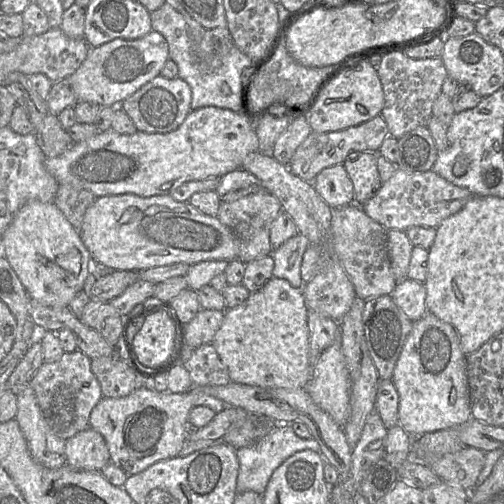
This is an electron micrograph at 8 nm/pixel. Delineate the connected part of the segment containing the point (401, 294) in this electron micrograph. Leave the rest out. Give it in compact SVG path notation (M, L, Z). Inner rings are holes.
M404 278L397 282L391 297L412 321L416 321L428 313L425 303L426 288L424 283Z

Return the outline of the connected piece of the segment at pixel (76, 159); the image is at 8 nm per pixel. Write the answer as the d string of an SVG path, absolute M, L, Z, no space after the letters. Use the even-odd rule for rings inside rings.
M209 106L191 110L182 124L177 129L168 133L145 133L136 131L133 135L124 135L119 134L112 129L104 131L81 142L75 143L69 150L58 157L46 158L44 165L47 171L59 184L68 184L76 188L88 190L96 197L121 194L135 194L141 197L151 197L157 195L169 195L176 188L189 181L205 180L211 177L221 178L229 172L240 169L246 156L257 151L259 151L259 140L255 131L254 118L243 115L241 112L234 112L229 109Z

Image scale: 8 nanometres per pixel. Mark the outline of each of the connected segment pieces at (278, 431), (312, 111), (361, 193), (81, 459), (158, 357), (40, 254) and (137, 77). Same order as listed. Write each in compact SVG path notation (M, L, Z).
M278 423L275 429L256 444L236 450L239 462L237 493L252 491L263 495L274 470L293 454L308 449L321 452L320 445L314 438L300 438L294 433L290 423Z
M368 62L350 65L345 70L330 78L317 92L312 103L299 111L307 118L313 132L327 133L357 126L381 114L384 106L384 93L377 70Z
M374 152L352 154L343 163L353 183L354 203L359 206L374 197L382 185L376 154Z
M91 427L66 440L65 454L66 464L77 470L100 471L110 462L103 436Z
M166 311L149 314L131 339L138 364L152 368L166 362L173 350L175 333L174 322Z
M29 200L16 213L2 237L3 256L31 299L49 307L69 306L91 272L99 271L79 232L54 202Z
M152 30L136 40L116 38L99 47L90 48L79 68L64 80L69 82L78 102L120 107L124 100L159 76L168 59L169 47L166 39Z

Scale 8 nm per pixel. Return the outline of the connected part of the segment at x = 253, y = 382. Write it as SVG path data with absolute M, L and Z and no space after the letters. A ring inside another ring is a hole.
M272 277L241 305L224 311L212 345L231 382L262 388L298 389L311 379L308 308L300 288Z

